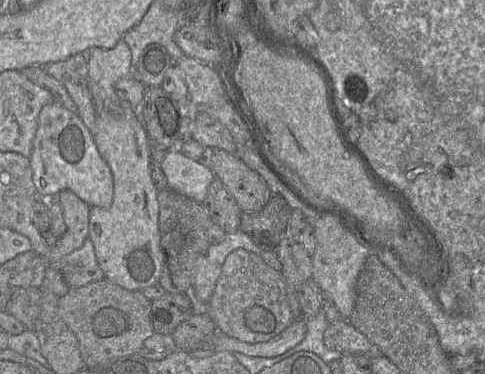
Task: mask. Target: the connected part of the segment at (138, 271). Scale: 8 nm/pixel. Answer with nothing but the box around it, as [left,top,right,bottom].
[89,105,163,291]

